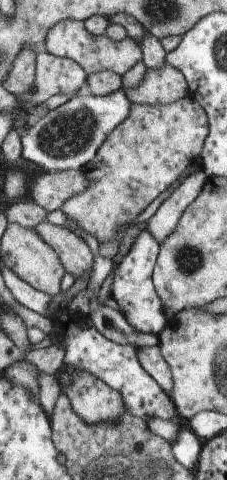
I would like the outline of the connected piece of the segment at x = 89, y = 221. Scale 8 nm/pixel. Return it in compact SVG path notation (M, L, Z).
M191 96L180 98L171 104L132 103L129 116L109 133L93 160L84 166L82 172L88 178L88 187L81 194L66 200L61 210L83 230L97 237L100 244L115 238L119 235L119 226L137 218L161 192L179 178L187 166L198 162L208 130L207 113Z

